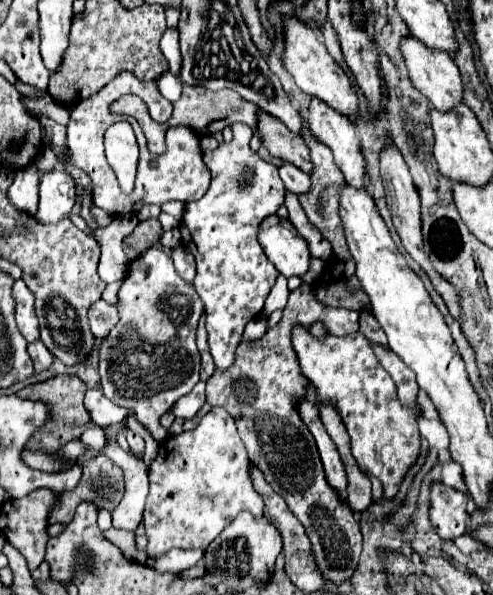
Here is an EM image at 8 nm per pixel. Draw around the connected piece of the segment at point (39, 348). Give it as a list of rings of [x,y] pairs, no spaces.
[[[36,339],[34,343],[28,343],[28,355],[32,357],[36,371],[42,371],[52,363],[52,353],[42,345],[40,339]]]

